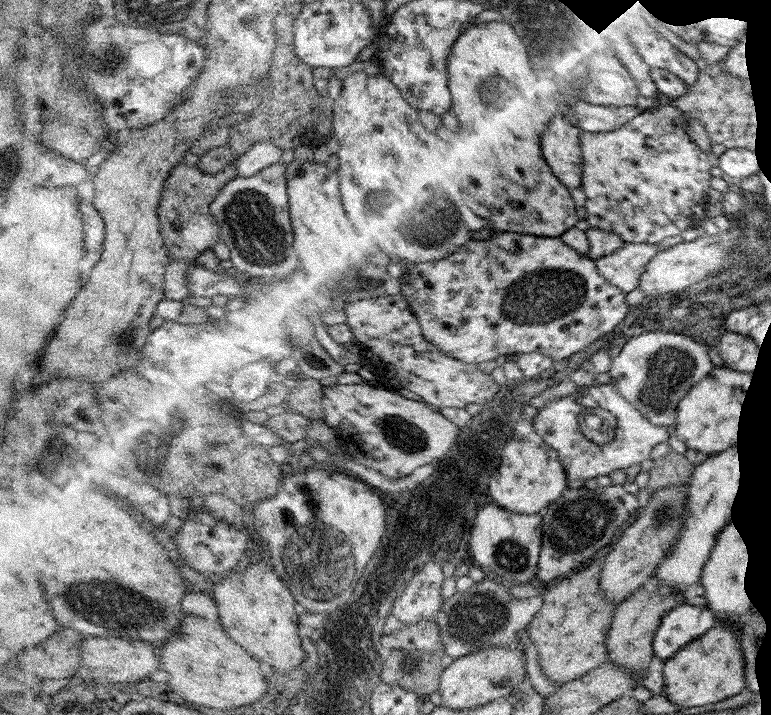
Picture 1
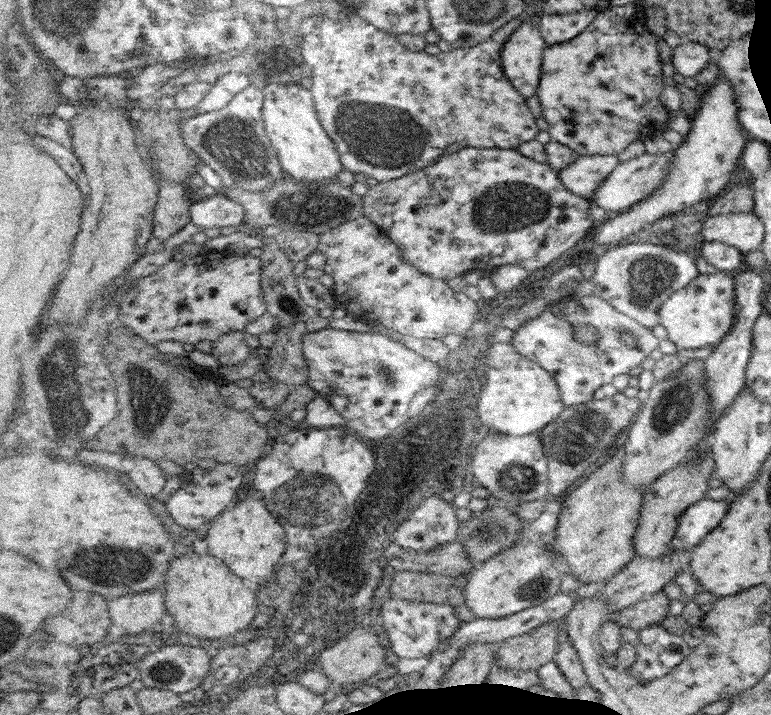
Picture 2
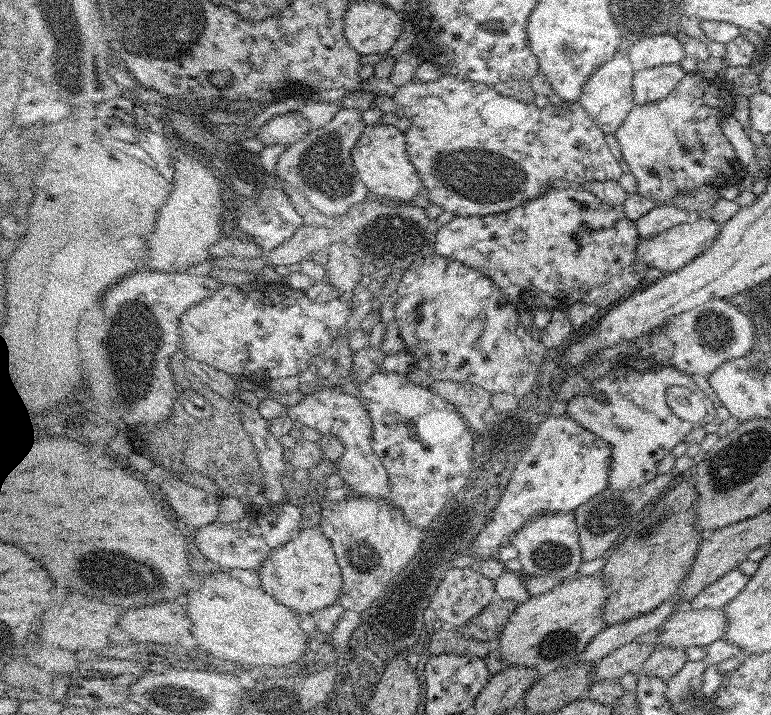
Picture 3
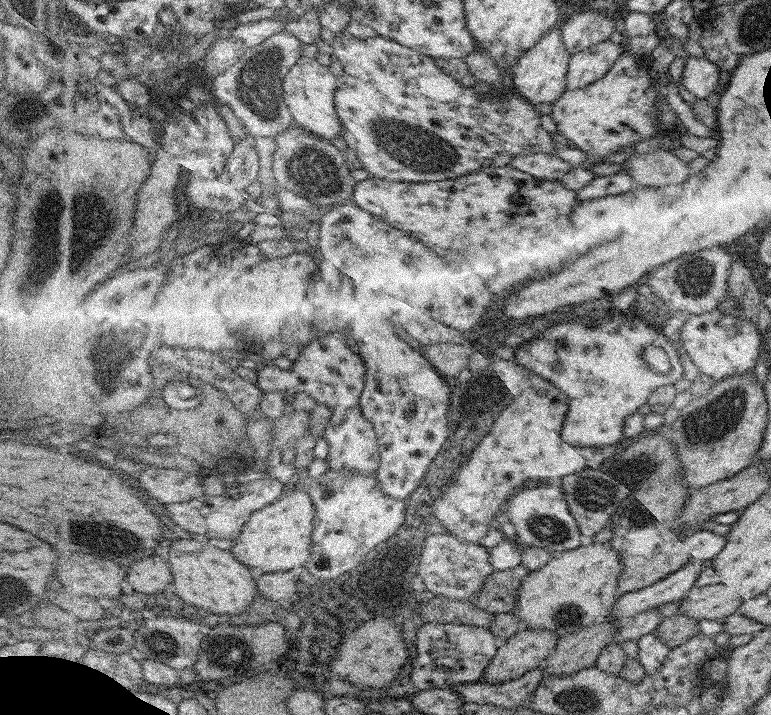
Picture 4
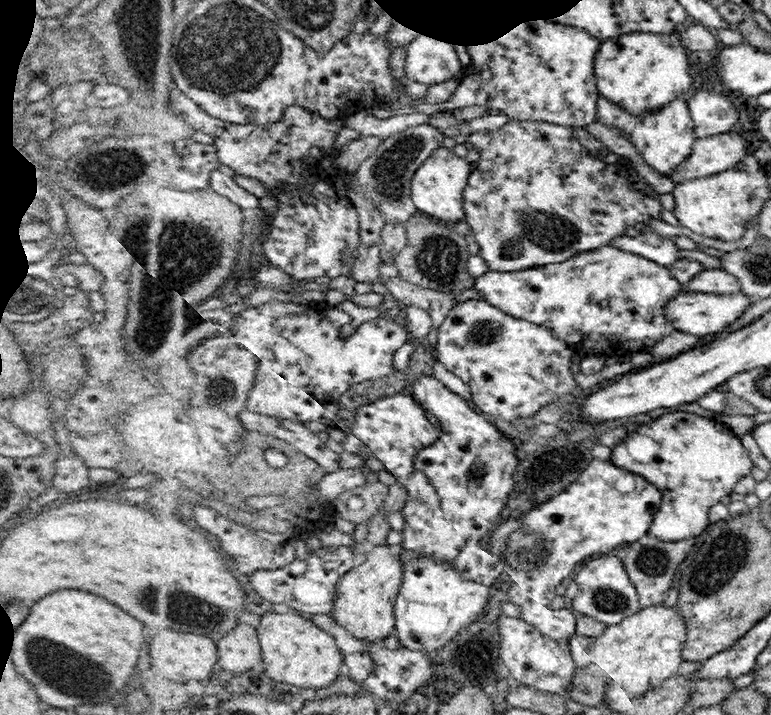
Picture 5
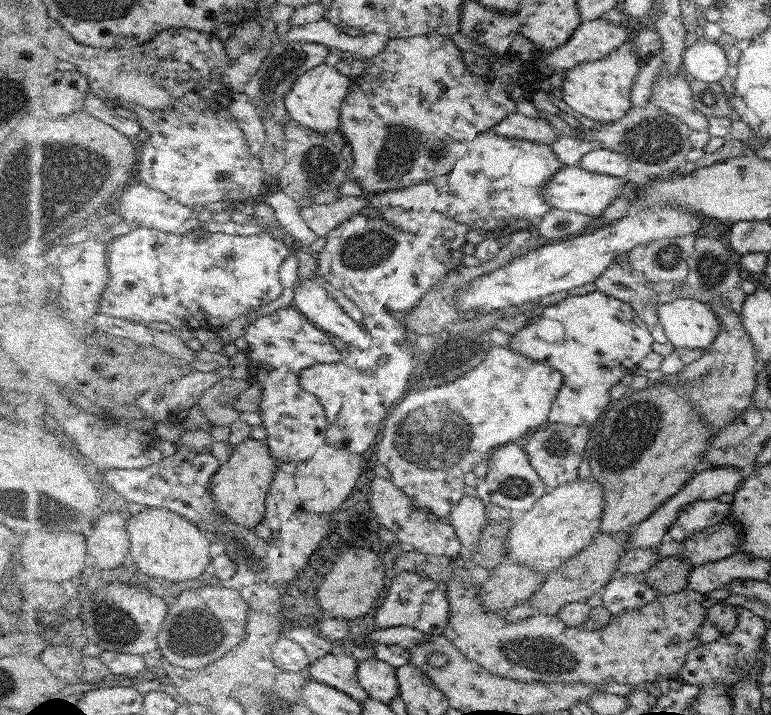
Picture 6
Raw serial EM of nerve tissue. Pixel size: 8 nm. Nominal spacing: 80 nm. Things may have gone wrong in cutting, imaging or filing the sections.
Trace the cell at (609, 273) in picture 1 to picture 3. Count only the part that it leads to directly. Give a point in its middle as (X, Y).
(661, 219)

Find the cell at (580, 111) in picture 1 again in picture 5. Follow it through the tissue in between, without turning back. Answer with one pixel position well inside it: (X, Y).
(711, 155)

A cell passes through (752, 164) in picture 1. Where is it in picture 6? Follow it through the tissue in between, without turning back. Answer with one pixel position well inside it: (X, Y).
(707, 62)

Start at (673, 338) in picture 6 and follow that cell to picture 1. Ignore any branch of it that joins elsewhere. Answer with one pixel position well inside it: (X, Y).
(722, 411)

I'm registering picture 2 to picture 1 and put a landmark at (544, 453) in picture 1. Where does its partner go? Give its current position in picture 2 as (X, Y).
(537, 371)

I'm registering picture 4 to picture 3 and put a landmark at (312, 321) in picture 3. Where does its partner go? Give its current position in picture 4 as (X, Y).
(277, 277)

